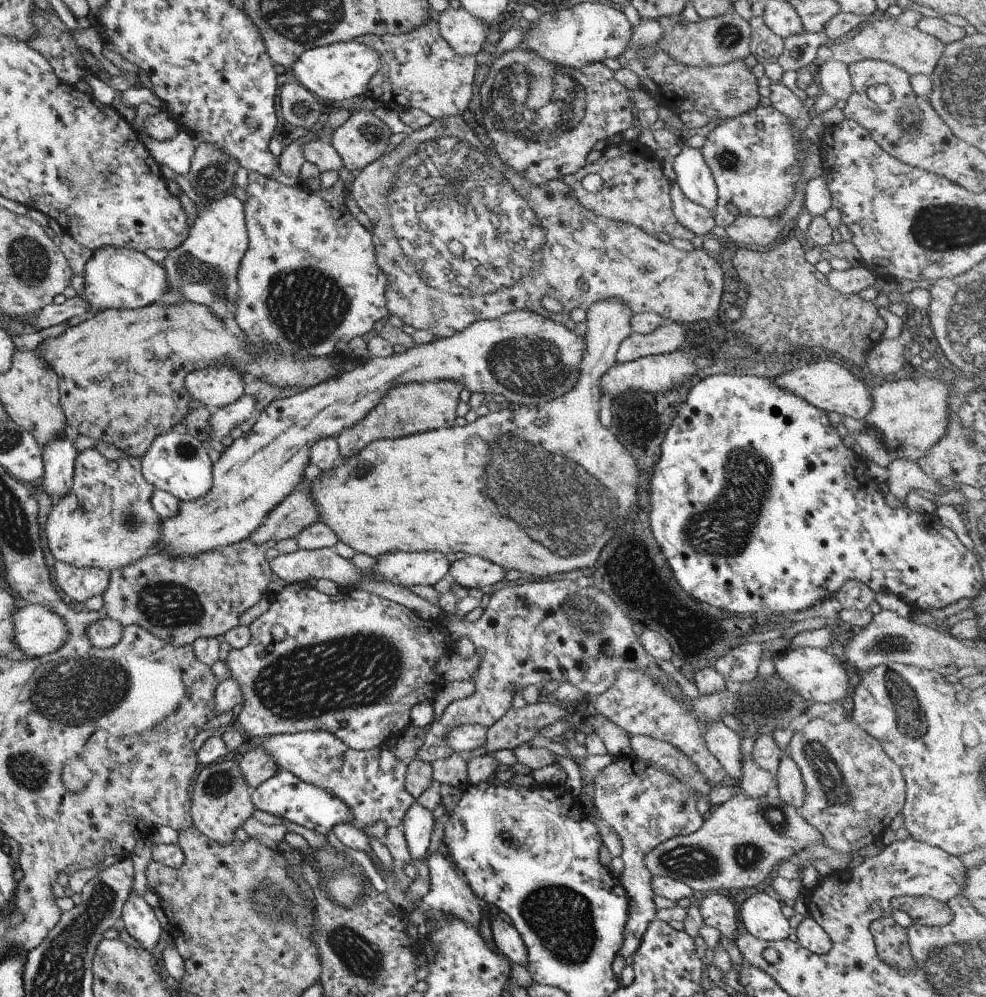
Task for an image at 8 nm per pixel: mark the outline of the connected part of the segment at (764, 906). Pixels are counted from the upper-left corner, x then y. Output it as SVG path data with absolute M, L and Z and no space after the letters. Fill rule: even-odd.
M760 889L759 892L751 894L738 906L739 918L747 933L765 942L775 942L787 939L789 928L787 919L781 914L781 901L774 897L767 889Z

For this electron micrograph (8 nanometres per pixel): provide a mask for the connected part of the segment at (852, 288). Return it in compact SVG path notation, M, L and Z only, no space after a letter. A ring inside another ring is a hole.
M865 267L850 268L847 270L830 270L825 275L827 284L841 294L857 294L869 286L875 287L875 275Z

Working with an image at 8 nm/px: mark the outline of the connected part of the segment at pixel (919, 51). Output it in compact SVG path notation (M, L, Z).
M890 18L886 21L871 20L845 42L828 44L828 49L831 51L833 59L846 65L865 59L875 59L892 64L910 76L925 74L928 77L943 52L944 44L934 36L920 31L914 25L904 24Z

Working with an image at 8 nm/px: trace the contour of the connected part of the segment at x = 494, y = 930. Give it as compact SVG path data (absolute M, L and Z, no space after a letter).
M492 915L488 919L493 942L499 952L511 963L525 967L528 958L527 950L515 928L511 924L503 922L497 915Z

